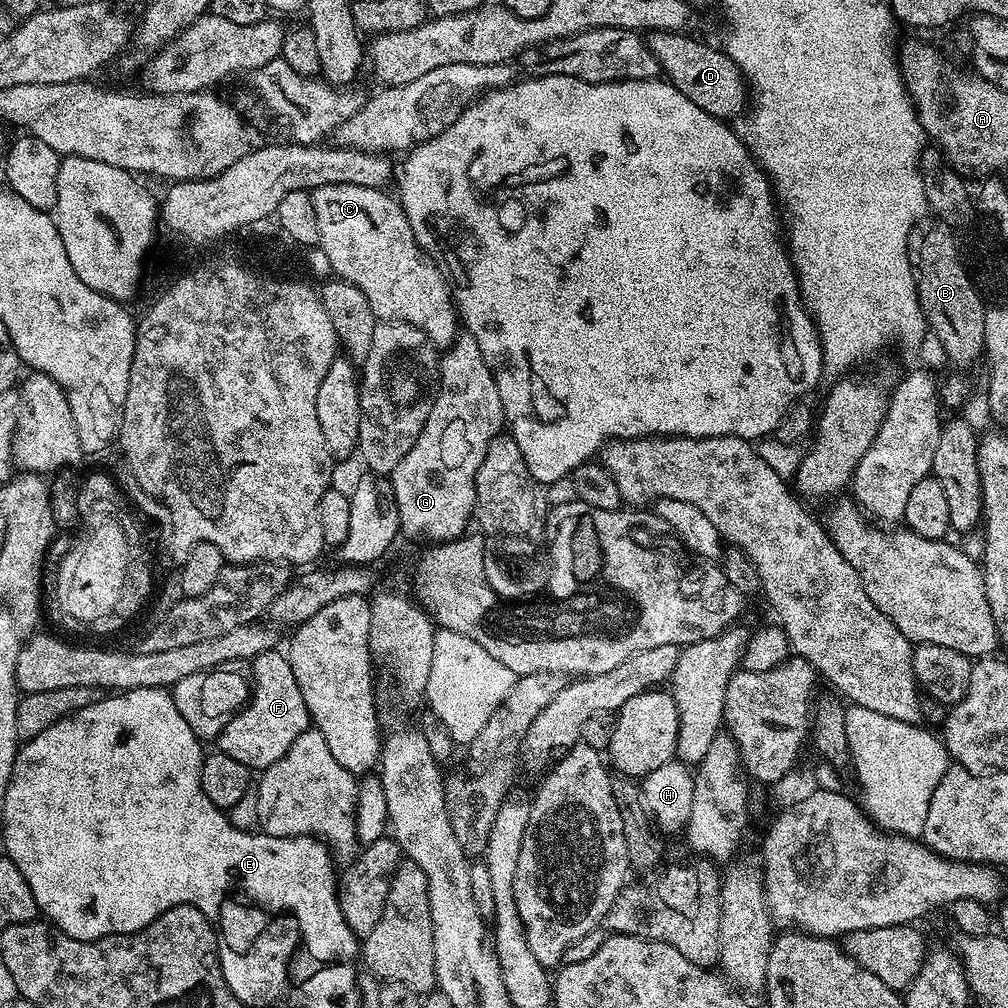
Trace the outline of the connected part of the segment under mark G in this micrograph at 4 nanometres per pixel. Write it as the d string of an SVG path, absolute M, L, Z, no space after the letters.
M457 335L455 343L439 357L439 361L436 397L422 426L422 434L418 434L418 442L410 446L410 454L406 454L406 458L402 458L402 462L398 462L390 473L394 498L398 502L400 531L412 540L428 540L424 542L456 540L465 535L467 528L464 527L468 519L473 519L476 510L478 466L482 466L482 458L486 458L488 447L501 435L506 424L502 398L498 398L498 386L490 366L486 366L486 358L482 358L482 350L478 350L478 342L474 342L472 336Z

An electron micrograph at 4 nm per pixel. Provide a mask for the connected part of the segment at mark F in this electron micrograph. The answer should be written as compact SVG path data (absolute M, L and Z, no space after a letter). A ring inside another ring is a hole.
M273 650L258 654L250 664L250 699L235 716L230 723L220 731L214 744L219 751L230 754L237 762L242 762L242 766L253 770L263 770L274 762L278 762L294 746L294 742L309 731L310 717L308 707L302 698L302 690L298 690L298 678L294 678L294 670L290 666L287 655L283 651Z

